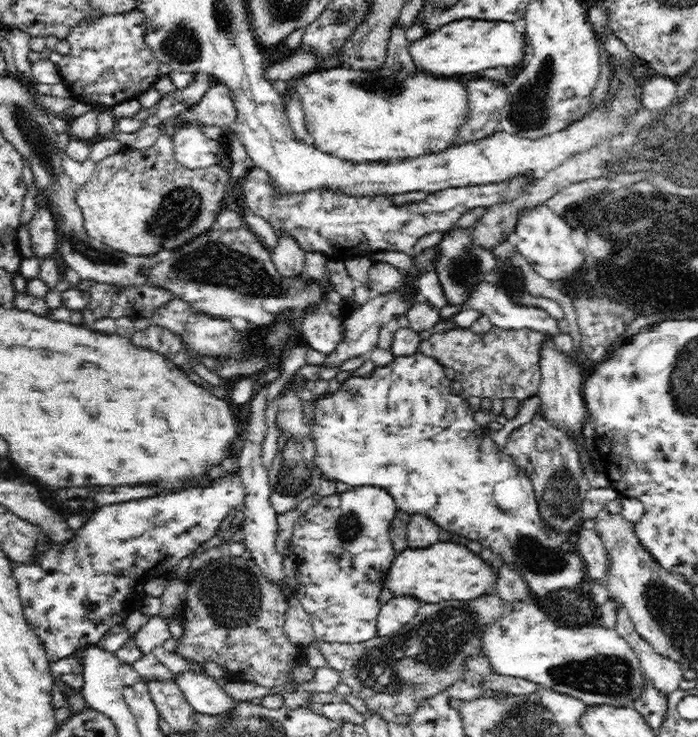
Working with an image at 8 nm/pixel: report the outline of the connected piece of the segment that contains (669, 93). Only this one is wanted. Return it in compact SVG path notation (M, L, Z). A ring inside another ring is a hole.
M655 73L651 77L643 78L640 81L640 92L642 106L648 110L664 108L676 100L679 92L678 77L668 77Z

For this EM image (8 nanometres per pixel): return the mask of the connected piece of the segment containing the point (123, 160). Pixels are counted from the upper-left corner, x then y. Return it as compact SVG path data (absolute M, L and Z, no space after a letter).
M160 135L154 145L146 150L130 149L109 155L95 162L94 173L85 184L76 187L76 205L83 216L83 225L88 236L113 246L122 252L136 256L156 254L160 250L174 250L203 235L211 228L218 213L222 212L224 195L230 174L226 163L208 168L208 176L192 176L173 157L170 135Z

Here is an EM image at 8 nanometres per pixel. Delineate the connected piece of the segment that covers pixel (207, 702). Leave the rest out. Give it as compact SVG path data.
M190 667L178 674L174 672L172 679L195 712L222 714L234 704L234 699L218 686L215 679Z

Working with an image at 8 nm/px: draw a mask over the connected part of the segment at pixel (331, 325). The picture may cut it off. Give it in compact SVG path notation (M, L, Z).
M314 309L305 312L301 320L299 338L309 345L310 349L328 356L343 342L344 329L342 318Z

